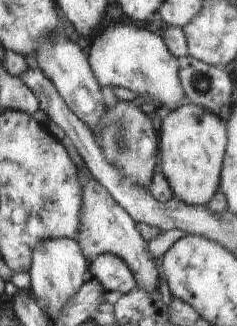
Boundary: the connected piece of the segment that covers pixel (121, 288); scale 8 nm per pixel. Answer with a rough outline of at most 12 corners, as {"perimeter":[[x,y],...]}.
{"perimeter":[[101,253],[90,263],[92,278],[124,295],[137,287],[118,256]]}

